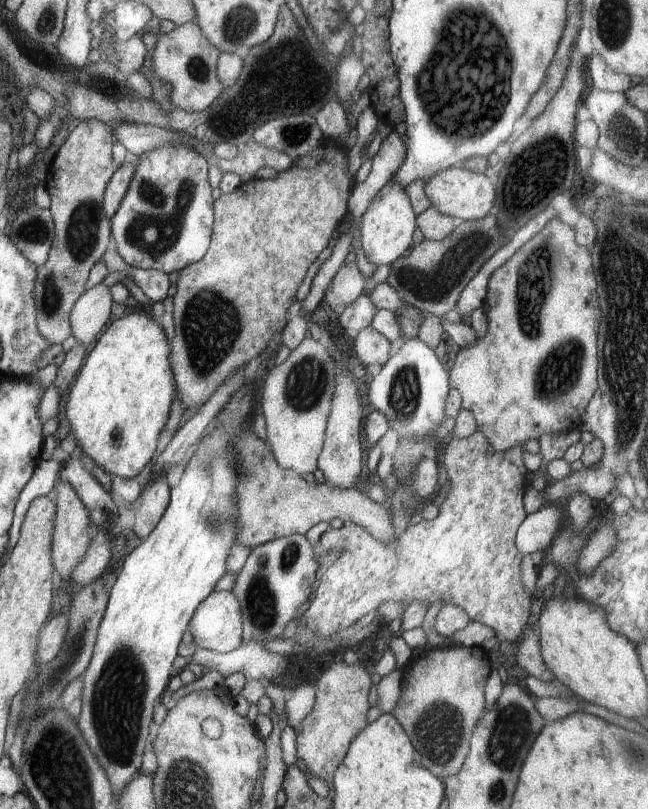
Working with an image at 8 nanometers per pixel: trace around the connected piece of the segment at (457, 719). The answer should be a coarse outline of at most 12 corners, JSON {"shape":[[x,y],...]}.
{"shape":[[482,646],[422,648],[392,714],[441,781],[468,756],[492,669]]}

